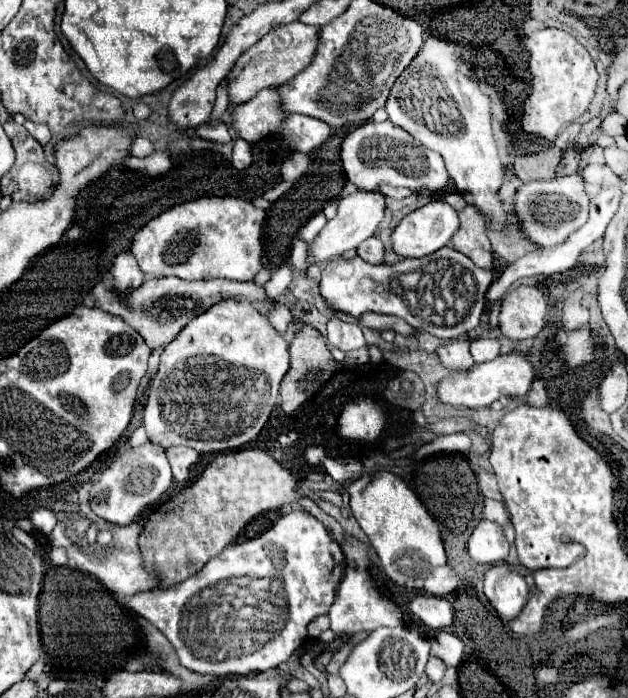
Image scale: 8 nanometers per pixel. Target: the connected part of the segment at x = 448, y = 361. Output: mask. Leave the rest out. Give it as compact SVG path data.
M460 340L460 342L446 342L438 348L438 356L446 368L452 370L468 370L474 360L470 354L472 340Z

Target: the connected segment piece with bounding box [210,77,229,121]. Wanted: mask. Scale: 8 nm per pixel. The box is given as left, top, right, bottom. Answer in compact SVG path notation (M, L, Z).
M227 77L222 80L216 89L216 100L210 116L210 121L219 120L228 107Z

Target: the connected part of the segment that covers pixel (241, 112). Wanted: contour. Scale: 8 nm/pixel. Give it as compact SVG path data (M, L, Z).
M266 88L232 112L232 126L246 142L258 142L282 124L286 114L278 106L278 88Z

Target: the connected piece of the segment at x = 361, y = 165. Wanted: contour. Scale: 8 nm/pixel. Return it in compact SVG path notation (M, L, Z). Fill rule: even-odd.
M364 122L356 130L348 132L340 144L340 160L346 178L362 192L380 192L386 198L406 198L420 188L440 192L448 186L450 176L444 168L440 154L424 148L406 130L386 122Z

